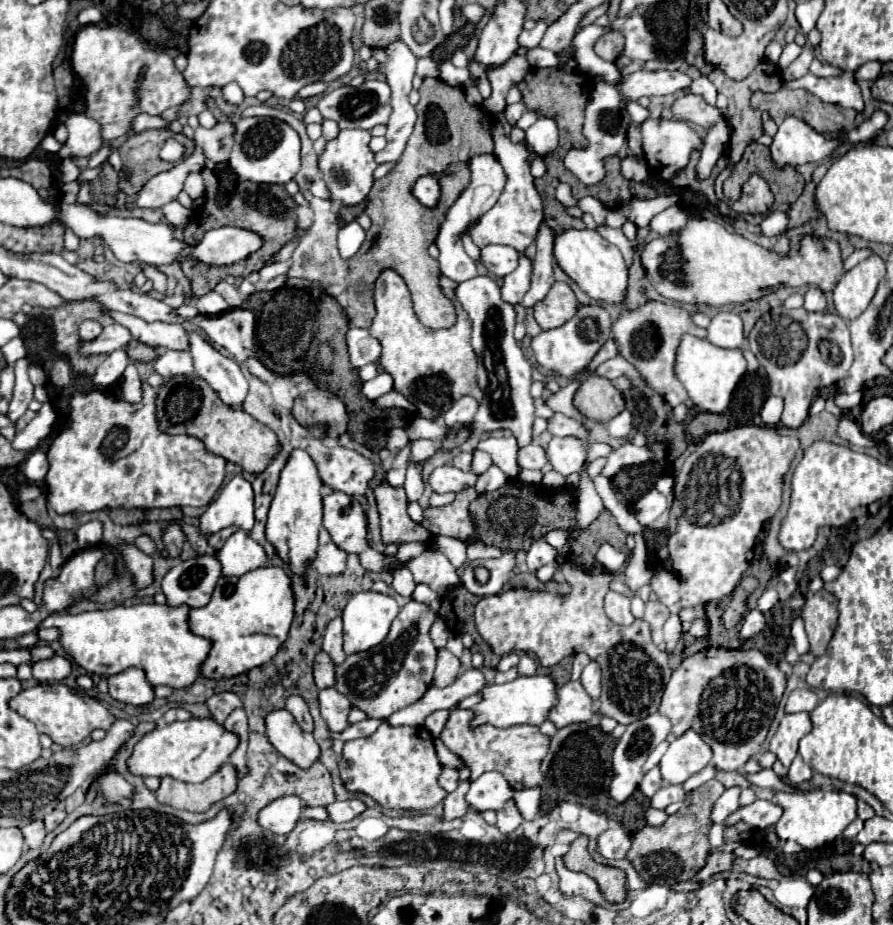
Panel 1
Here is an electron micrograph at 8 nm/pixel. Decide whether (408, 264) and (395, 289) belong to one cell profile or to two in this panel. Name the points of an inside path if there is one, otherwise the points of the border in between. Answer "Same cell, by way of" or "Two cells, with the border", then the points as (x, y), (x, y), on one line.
Two cells, with the border (372, 321), (375, 316), (373, 287), (378, 276), (387, 269), (395, 270), (404, 279), (411, 294), (414, 314), (416, 314), (420, 321)

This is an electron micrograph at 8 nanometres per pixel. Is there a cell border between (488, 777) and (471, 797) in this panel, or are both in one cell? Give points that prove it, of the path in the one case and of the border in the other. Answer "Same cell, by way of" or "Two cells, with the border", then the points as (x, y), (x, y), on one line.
Same cell, by way of (472, 794)

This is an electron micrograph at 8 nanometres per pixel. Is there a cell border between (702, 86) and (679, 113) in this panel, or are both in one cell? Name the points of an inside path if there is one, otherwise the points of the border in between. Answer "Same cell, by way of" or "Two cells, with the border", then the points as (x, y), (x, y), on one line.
Two cells, with the border (687, 92), (696, 96), (701, 96), (701, 98), (705, 100), (705, 103), (709, 104), (709, 106), (717, 105)

